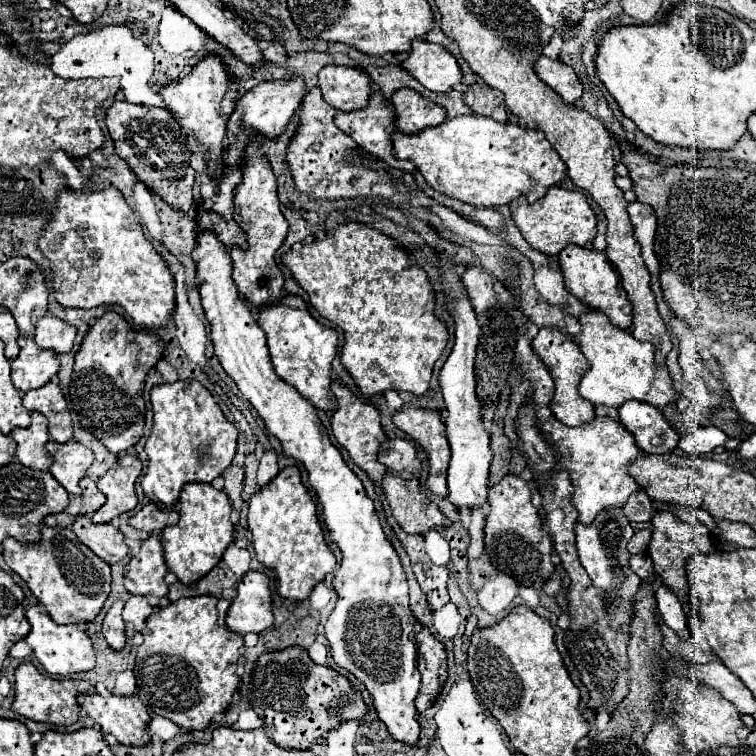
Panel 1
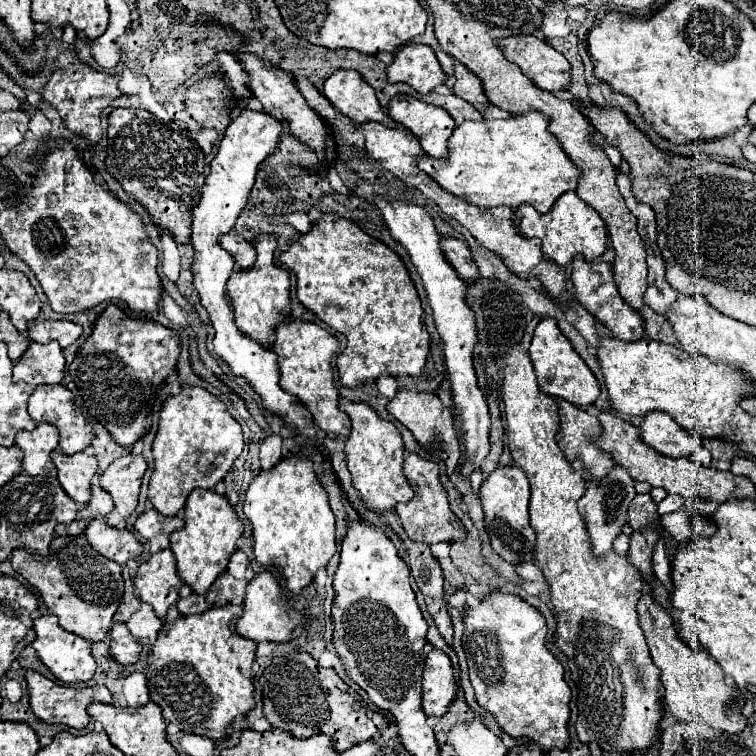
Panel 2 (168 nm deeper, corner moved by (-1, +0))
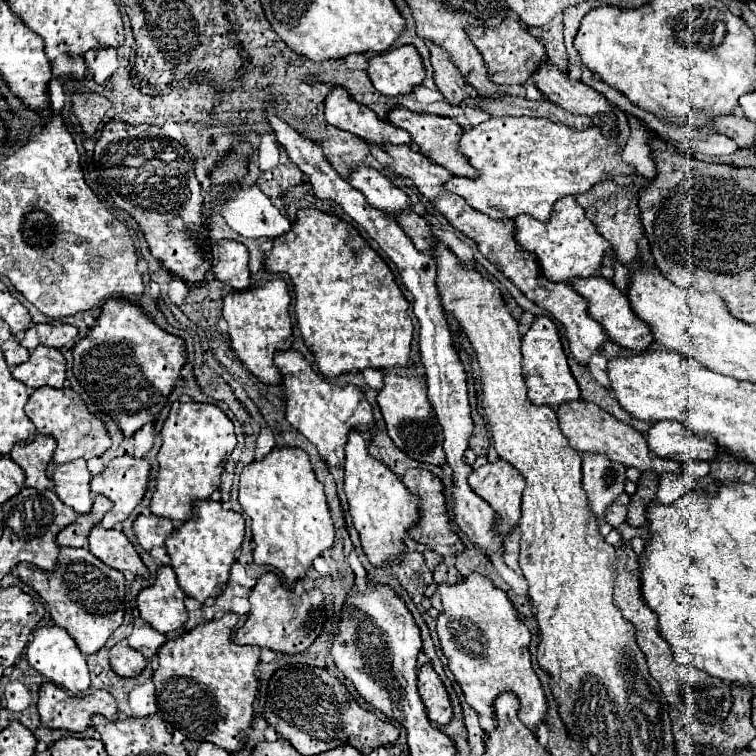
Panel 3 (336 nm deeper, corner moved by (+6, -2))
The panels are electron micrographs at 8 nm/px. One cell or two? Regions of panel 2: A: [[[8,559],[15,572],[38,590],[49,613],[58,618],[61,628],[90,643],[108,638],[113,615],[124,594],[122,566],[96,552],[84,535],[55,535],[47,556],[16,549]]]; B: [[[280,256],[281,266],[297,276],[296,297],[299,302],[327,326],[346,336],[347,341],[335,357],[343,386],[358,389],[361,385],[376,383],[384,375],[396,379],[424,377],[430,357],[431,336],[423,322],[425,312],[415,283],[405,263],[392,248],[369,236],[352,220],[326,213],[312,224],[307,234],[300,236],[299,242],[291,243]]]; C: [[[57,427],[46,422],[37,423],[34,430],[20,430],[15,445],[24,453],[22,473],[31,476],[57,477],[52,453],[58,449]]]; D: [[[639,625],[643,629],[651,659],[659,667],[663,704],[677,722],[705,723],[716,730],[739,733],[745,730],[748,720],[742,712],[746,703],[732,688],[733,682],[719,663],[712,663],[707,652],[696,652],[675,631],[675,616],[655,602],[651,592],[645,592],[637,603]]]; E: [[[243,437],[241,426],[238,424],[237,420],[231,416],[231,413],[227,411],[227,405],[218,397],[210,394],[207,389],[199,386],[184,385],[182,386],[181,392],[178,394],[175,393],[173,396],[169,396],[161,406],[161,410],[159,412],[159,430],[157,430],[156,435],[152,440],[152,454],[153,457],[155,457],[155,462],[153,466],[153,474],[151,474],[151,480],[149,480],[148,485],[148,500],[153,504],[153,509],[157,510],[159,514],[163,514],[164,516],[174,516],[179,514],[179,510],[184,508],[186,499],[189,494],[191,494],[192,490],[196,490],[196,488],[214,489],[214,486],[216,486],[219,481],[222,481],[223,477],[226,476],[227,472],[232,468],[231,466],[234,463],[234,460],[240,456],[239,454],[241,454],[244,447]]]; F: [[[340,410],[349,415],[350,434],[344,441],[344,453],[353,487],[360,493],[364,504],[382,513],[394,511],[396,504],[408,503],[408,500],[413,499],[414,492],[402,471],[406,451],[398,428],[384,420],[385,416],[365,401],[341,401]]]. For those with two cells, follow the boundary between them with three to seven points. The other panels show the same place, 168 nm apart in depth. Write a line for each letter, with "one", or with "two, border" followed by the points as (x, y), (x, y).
A: one
B: one
C: one
D: one
E: one
F: one

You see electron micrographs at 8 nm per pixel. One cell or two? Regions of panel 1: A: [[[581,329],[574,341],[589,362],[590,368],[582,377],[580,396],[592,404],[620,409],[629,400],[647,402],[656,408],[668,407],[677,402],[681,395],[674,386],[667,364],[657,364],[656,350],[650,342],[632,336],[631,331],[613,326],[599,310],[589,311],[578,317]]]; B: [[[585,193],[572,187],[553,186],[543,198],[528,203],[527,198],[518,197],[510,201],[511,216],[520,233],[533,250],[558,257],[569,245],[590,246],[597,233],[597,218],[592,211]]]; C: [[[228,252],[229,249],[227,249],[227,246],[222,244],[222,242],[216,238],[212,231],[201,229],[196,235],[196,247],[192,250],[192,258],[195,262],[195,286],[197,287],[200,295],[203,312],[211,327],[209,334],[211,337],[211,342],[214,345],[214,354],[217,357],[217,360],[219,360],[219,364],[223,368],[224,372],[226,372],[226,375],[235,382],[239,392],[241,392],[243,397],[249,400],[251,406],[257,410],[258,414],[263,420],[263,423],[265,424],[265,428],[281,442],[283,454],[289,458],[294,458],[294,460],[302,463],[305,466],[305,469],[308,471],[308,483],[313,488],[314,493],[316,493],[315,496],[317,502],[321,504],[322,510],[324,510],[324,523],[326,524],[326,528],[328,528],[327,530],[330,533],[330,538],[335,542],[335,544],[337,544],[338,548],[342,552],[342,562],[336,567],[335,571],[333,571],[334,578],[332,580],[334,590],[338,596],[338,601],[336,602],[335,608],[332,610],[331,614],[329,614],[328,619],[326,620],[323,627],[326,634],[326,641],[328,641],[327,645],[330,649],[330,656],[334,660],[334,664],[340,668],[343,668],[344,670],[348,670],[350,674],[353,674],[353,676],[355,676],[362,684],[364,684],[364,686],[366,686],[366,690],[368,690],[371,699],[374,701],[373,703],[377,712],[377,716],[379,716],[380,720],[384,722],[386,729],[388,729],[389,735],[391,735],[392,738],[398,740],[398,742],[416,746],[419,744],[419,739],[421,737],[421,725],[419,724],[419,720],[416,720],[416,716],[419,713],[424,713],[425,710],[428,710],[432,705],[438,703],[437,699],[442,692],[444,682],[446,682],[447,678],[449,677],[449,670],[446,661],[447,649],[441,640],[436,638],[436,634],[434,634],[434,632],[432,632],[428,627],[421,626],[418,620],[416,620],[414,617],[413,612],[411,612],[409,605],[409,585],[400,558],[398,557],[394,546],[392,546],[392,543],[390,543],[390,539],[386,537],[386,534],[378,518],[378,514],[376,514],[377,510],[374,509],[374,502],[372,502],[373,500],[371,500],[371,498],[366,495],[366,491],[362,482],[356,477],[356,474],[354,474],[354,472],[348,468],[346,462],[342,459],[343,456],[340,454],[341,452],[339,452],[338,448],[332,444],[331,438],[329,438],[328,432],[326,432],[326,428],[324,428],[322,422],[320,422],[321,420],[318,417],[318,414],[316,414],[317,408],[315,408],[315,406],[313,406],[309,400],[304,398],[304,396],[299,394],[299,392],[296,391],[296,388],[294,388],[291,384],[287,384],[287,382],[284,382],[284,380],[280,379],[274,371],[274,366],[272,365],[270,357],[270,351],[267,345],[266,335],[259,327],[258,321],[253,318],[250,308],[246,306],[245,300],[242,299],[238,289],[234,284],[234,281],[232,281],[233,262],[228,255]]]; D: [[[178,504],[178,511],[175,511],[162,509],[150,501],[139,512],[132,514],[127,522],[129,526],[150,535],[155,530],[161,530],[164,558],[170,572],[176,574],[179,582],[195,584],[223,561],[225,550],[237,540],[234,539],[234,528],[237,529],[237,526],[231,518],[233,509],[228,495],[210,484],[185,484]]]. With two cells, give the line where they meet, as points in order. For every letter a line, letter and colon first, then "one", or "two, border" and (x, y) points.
A: one
B: one
C: two, border (421, 626), (415, 635), (416, 666), (420, 674), (420, 685), (414, 704), (418, 713)
D: two, border (178, 511), (178, 520), (175, 524), (168, 525), (162, 531)

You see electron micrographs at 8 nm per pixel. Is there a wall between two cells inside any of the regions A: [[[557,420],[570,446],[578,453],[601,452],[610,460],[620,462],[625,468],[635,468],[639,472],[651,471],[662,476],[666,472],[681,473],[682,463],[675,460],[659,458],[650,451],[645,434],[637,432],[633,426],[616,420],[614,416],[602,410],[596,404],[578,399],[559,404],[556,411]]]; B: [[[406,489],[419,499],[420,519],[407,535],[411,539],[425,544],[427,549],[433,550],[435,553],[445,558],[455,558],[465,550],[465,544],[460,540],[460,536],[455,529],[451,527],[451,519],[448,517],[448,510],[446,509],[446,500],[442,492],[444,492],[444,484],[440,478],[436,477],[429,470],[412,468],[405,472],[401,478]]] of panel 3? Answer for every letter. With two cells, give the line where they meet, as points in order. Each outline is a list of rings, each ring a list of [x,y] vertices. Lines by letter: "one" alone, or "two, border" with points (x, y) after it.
A: one
B: one

